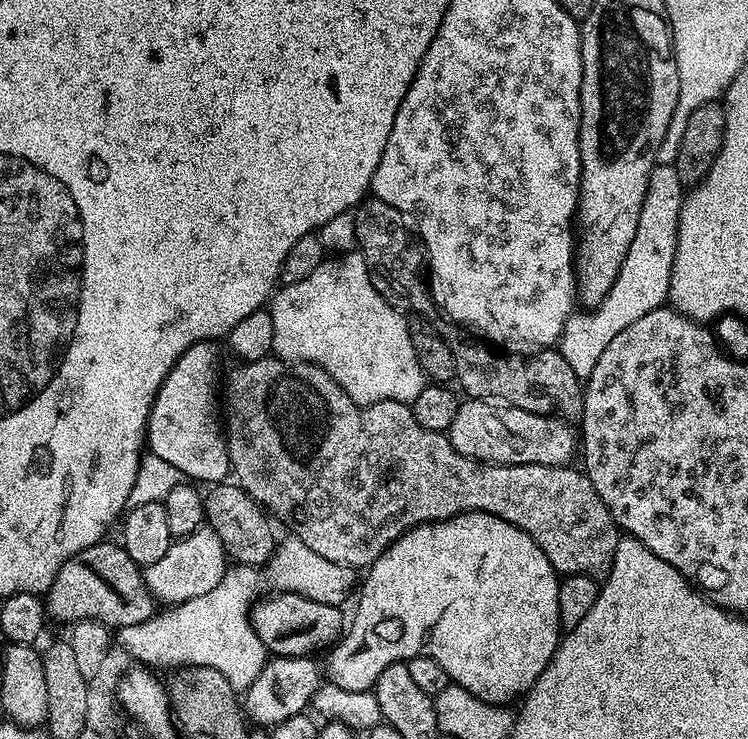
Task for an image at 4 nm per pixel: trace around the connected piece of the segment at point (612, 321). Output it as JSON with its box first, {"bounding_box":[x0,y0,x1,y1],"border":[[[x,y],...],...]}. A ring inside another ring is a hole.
{"bounding_box":[558,164,686,378],"border":[[[656,164],[652,168],[638,218],[637,233],[630,241],[630,250],[626,250],[622,270],[618,278],[614,278],[610,294],[602,298],[600,307],[588,311],[580,310],[569,316],[564,333],[560,335],[558,351],[562,358],[566,358],[566,363],[570,365],[570,370],[574,370],[574,374],[581,378],[588,377],[598,363],[598,358],[602,358],[602,350],[606,350],[610,341],[622,334],[622,330],[626,330],[630,322],[638,322],[642,314],[650,314],[650,310],[665,307],[674,254],[678,246],[678,218],[681,216],[685,195],[686,188],[675,165]]]}

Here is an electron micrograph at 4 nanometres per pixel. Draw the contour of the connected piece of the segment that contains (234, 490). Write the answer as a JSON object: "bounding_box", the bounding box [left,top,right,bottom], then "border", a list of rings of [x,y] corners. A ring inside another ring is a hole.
{"bounding_box":[204,482,274,566],"border":[[[221,482],[213,484],[204,496],[204,518],[207,527],[218,534],[225,553],[236,564],[251,564],[263,566],[267,564],[274,551],[274,539],[268,533],[270,516],[256,501],[240,488],[235,482]]]}

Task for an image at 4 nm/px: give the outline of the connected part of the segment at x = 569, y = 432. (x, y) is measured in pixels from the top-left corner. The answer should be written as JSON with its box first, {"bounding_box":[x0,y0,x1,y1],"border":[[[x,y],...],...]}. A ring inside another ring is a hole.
{"bounding_box":[446,398,578,465],"border":[[[468,398],[461,403],[458,414],[454,414],[454,422],[450,422],[446,435],[454,450],[458,450],[458,454],[466,454],[466,458],[484,460],[487,464],[567,465],[571,461],[568,459],[578,452],[577,429],[568,424],[571,423],[567,419],[556,414],[541,414],[517,408],[515,404]]]}

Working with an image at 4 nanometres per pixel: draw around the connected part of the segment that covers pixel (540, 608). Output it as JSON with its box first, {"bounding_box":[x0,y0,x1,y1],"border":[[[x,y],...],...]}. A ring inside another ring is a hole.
{"bounding_box":[323,511,562,705],"border":[[[467,511],[452,516],[449,520],[435,520],[432,524],[420,524],[408,532],[403,532],[373,564],[368,565],[363,573],[358,595],[355,597],[355,600],[357,599],[356,613],[350,616],[350,627],[343,633],[342,639],[331,645],[330,651],[327,653],[327,655],[329,654],[328,658],[323,660],[323,675],[326,677],[327,683],[342,686],[342,690],[368,694],[375,689],[378,674],[382,674],[382,670],[386,670],[386,666],[406,662],[418,655],[429,656],[434,658],[434,662],[438,662],[438,666],[442,666],[442,670],[446,670],[451,683],[461,684],[467,692],[474,694],[474,698],[487,704],[511,705],[513,703],[511,700],[519,701],[534,686],[534,682],[538,682],[542,670],[546,670],[550,658],[556,653],[556,648],[560,644],[562,635],[558,618],[558,586],[560,582],[561,577],[550,566],[546,554],[542,554],[538,542],[534,542],[534,538],[530,538],[528,532],[516,531],[515,526],[494,514]]]}

